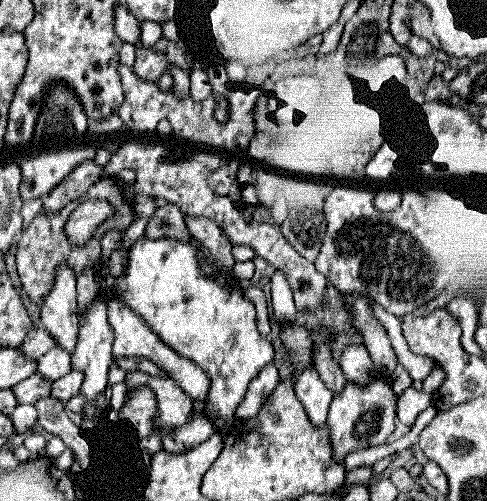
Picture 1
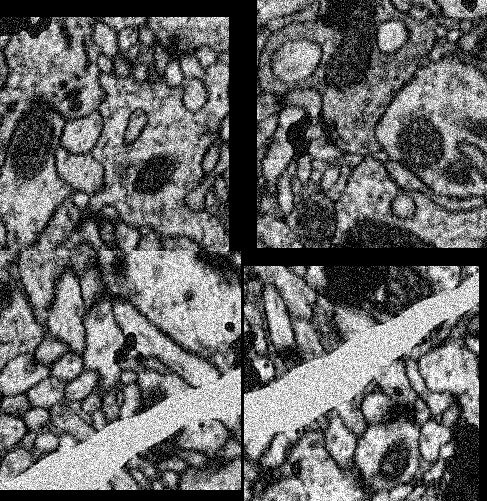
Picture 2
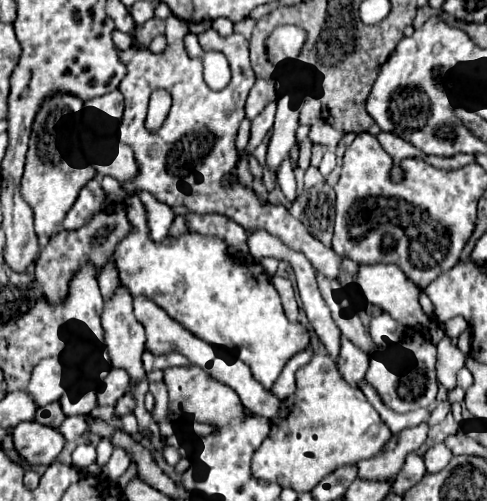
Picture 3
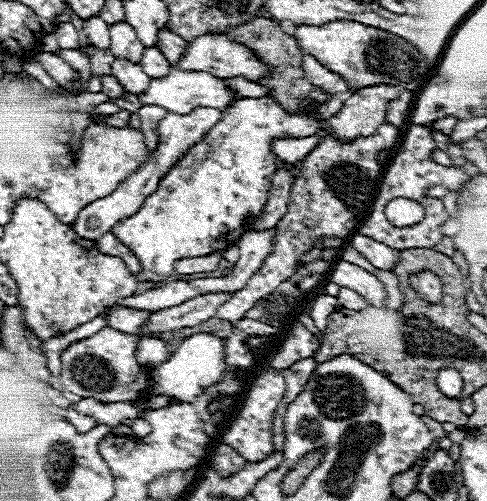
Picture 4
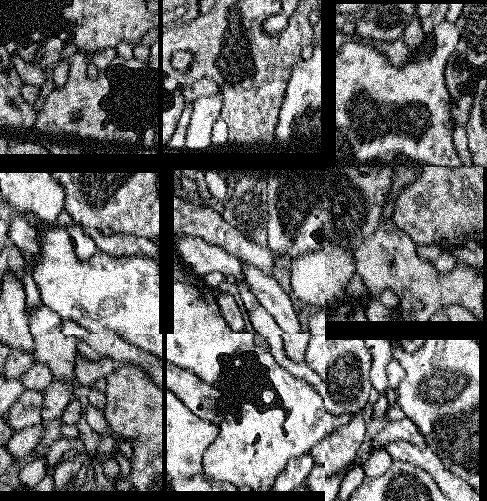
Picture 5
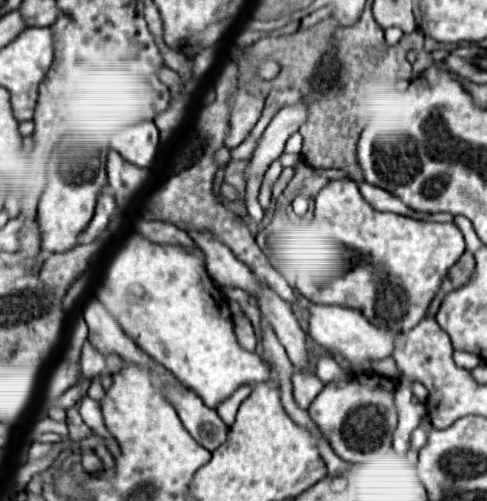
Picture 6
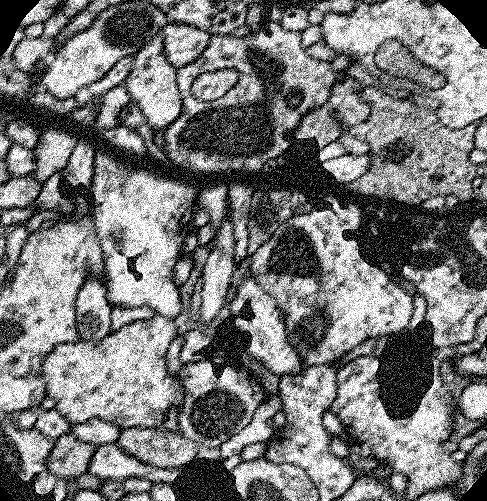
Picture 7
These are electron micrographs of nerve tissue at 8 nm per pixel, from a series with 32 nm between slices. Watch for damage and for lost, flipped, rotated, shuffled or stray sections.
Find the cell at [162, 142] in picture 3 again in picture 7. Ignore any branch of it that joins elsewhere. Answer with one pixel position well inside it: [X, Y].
[220, 148]

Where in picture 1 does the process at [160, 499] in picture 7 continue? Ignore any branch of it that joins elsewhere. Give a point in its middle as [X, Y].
[384, 493]

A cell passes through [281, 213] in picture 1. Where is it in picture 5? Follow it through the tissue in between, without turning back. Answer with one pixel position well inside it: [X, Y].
[218, 186]

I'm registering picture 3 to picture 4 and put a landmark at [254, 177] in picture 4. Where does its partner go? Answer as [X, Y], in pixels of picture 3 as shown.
[195, 251]

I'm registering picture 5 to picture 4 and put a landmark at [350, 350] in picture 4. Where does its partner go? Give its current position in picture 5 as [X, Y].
[267, 135]

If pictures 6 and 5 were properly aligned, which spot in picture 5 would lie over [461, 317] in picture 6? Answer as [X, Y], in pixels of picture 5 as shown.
[416, 212]

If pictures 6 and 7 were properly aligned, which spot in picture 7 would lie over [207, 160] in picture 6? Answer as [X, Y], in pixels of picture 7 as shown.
[253, 159]

